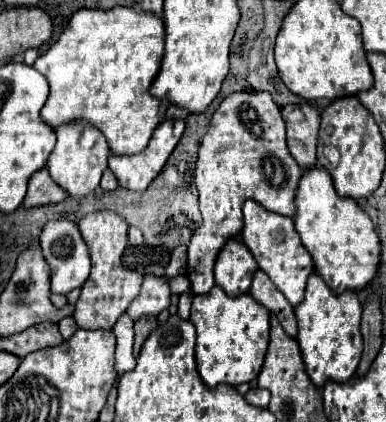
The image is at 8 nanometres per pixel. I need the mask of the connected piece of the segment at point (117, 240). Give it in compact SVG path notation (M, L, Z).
M109 210L93 212L79 220L79 230L91 250L91 274L81 288L81 296L79 296L79 300L75 304L75 312L73 312L73 318L79 328L111 330L113 324L117 322L117 318L127 310L127 306L139 292L143 274L123 268L123 264L121 264L121 256L127 246L127 228L129 226L127 226L125 218L115 212L109 212Z

